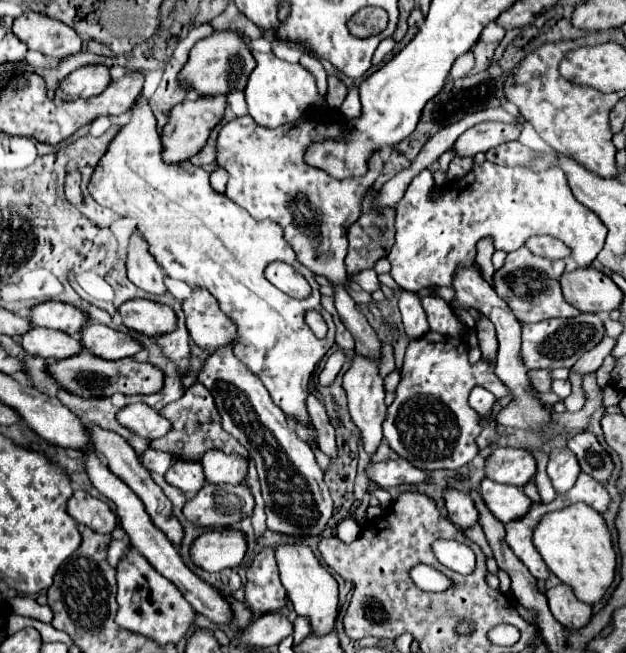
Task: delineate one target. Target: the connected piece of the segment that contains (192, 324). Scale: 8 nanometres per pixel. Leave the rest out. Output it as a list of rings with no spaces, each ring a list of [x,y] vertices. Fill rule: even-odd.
[[[193,291],[193,295],[183,301],[183,311],[187,315],[189,335],[201,349],[215,351],[219,347],[231,347],[235,341],[235,323],[219,311],[219,305],[209,291]]]

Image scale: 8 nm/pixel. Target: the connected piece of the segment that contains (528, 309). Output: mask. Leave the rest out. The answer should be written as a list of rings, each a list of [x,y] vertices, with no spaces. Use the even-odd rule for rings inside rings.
[[[521,247],[513,253],[507,255],[503,269],[495,271],[493,281],[499,297],[511,307],[515,317],[521,323],[537,323],[543,319],[553,319],[553,317],[575,317],[579,311],[565,301],[561,295],[559,287],[559,277],[565,269],[565,263],[561,259],[547,259],[533,255],[527,247]]]

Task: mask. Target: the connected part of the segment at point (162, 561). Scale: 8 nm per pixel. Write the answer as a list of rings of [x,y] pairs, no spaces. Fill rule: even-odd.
[[[89,451],[89,453],[83,455],[83,457],[85,457],[85,467],[87,467],[87,473],[89,473],[89,479],[91,479],[93,487],[95,487],[101,495],[109,497],[109,499],[115,503],[117,515],[119,515],[119,519],[121,519],[121,527],[123,527],[125,533],[129,535],[131,545],[133,545],[159,573],[163,573],[171,583],[175,583],[175,585],[179,587],[179,591],[183,593],[183,597],[193,605],[193,609],[195,609],[197,613],[205,615],[205,617],[211,619],[213,623],[227,625],[227,623],[231,621],[231,611],[229,611],[229,607],[227,607],[227,601],[221,597],[221,593],[219,593],[213,585],[209,585],[209,583],[205,583],[203,579],[199,579],[199,577],[181,561],[181,557],[179,557],[179,553],[175,551],[175,547],[171,547],[171,543],[167,541],[167,537],[151,523],[151,517],[147,515],[147,511],[145,511],[143,503],[141,503],[141,499],[139,499],[119,477],[115,477],[115,475],[99,461],[99,457],[97,457],[93,451]]]

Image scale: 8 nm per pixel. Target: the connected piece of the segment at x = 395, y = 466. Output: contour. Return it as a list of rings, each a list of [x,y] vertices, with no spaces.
[[[405,459],[395,461],[381,461],[369,463],[367,475],[371,481],[379,483],[381,487],[397,487],[397,485],[419,485],[429,481],[429,473],[413,467]]]

